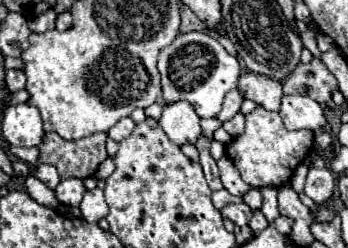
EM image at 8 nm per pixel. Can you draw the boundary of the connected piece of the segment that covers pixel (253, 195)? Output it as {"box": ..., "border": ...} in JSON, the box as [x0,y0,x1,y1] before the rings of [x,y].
{"box":[243,188,263,209],"border":[[[254,188],[249,190],[244,196],[243,201],[251,208],[251,209],[260,209],[262,206],[263,197],[259,189]]]}

